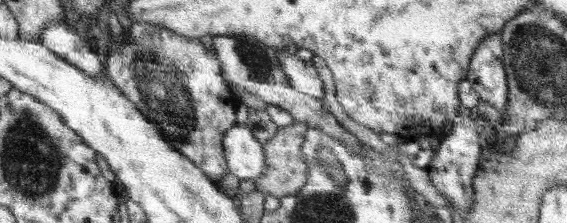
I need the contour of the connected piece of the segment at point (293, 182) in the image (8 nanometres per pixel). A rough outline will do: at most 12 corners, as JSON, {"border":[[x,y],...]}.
{"border":[[307,124],[278,128],[264,144],[257,191],[281,199],[309,179]]}

